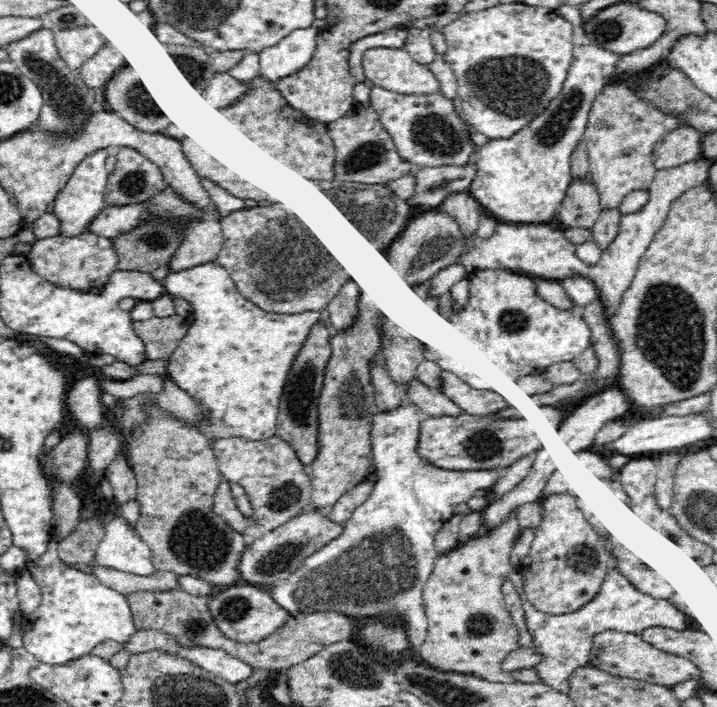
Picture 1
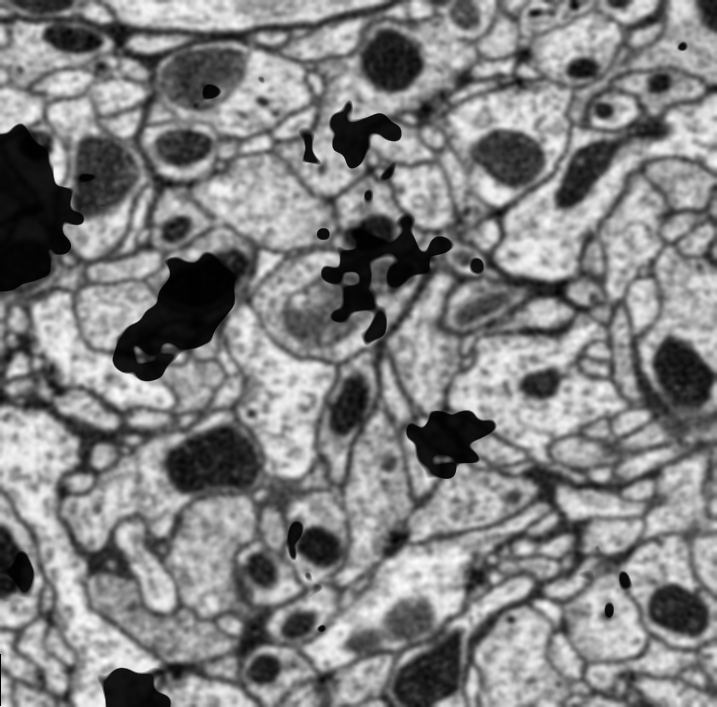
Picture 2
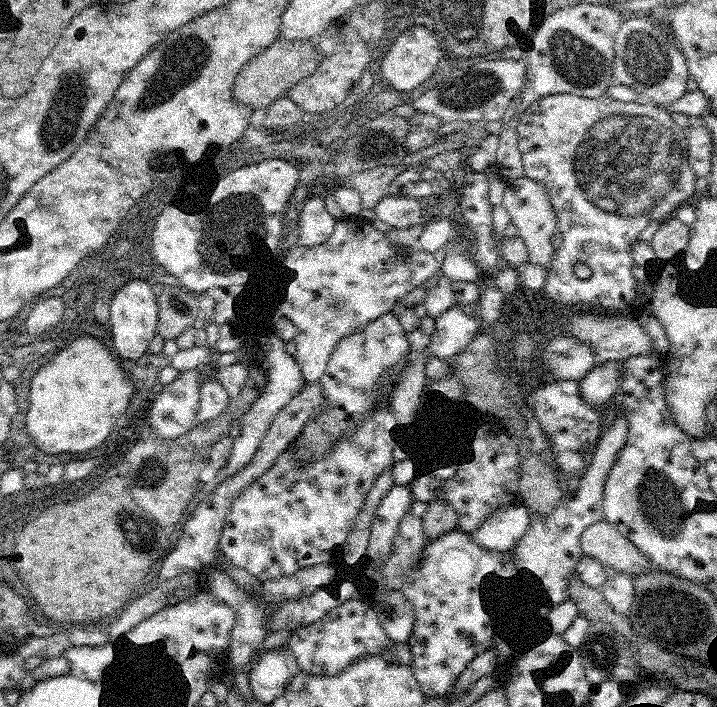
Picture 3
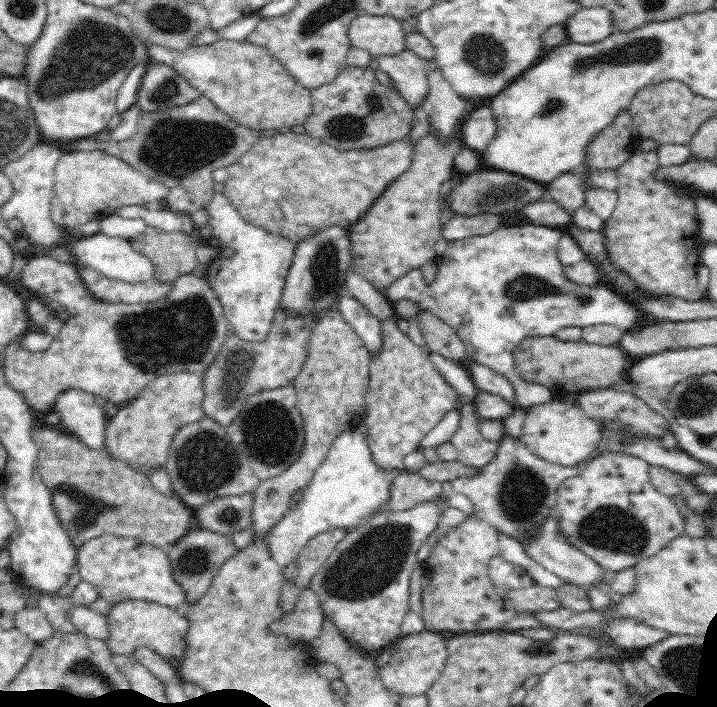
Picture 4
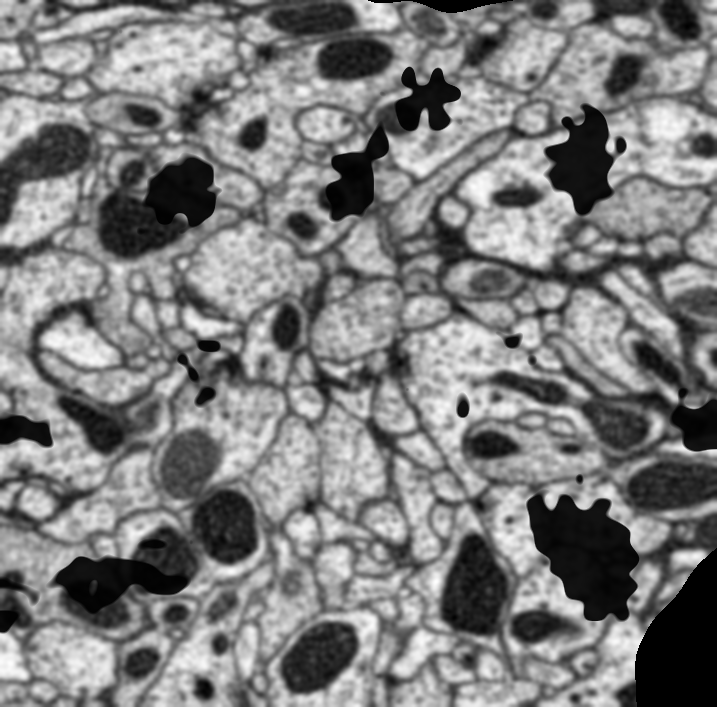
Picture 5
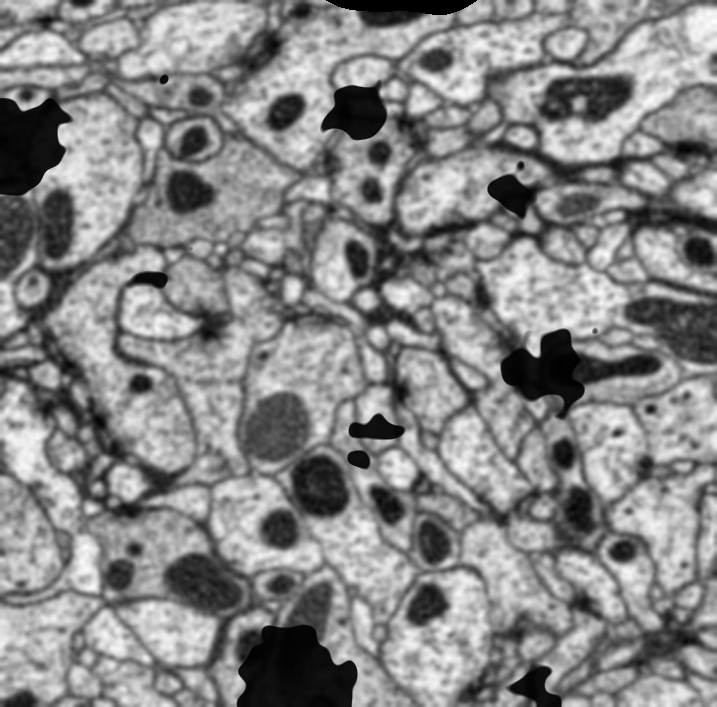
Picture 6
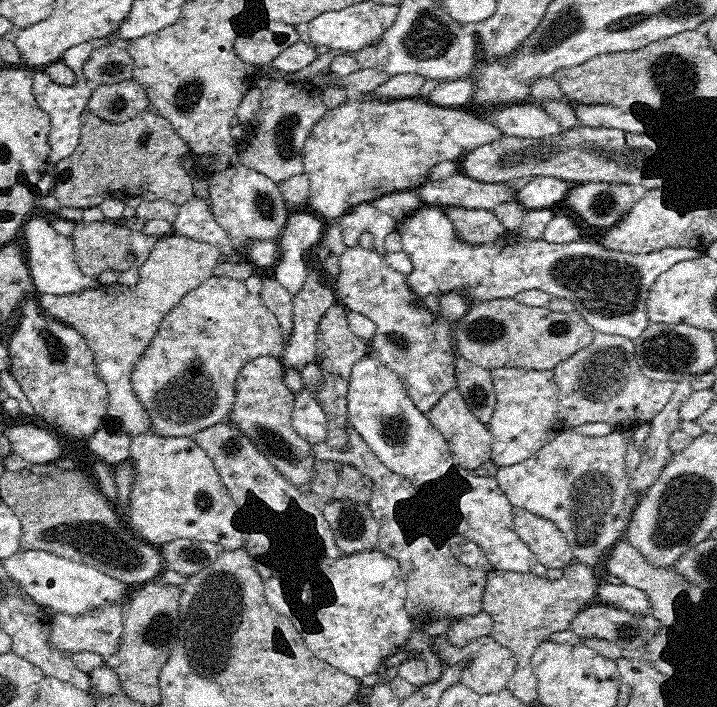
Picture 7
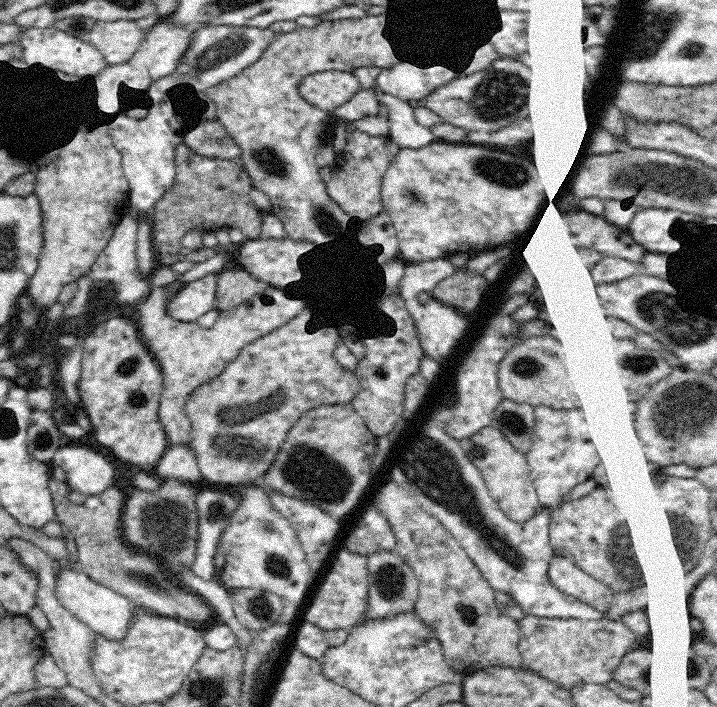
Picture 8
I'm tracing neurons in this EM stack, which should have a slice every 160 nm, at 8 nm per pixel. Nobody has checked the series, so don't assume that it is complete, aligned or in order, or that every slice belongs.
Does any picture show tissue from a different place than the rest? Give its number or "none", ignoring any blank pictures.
3

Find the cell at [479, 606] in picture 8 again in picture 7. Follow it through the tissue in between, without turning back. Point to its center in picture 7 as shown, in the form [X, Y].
[437, 586]

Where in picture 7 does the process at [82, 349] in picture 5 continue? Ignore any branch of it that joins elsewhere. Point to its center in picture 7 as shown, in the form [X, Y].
[51, 257]

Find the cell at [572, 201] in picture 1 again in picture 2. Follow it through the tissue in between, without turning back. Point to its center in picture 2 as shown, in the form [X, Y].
[588, 290]

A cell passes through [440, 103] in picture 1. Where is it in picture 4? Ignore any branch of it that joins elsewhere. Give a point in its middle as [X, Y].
[408, 72]

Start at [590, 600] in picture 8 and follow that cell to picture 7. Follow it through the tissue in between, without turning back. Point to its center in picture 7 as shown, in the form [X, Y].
[550, 545]

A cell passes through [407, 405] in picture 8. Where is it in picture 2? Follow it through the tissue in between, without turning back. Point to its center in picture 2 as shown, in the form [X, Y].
[468, 499]

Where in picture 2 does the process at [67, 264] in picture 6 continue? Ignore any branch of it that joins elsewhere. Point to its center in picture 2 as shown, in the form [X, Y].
[94, 208]

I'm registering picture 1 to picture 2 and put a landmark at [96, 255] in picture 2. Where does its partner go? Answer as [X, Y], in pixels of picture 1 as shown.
[52, 204]

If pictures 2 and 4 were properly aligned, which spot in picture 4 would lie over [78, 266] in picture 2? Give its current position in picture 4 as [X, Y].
[59, 132]

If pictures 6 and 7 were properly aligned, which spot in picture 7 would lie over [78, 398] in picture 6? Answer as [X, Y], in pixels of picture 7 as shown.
[0, 364]

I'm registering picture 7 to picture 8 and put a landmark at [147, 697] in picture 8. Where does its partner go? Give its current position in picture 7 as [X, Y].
[76, 654]

